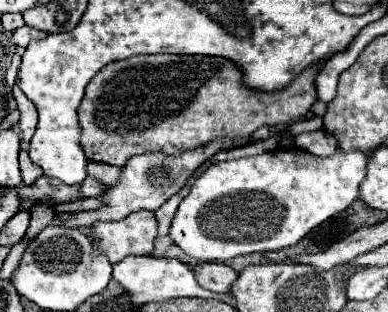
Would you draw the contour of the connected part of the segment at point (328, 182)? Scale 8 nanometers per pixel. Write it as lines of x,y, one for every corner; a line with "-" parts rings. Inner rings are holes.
293,148
217,162
195,180
189,196
179,204
169,228
169,238
185,254
203,262
223,262
243,254
293,246
311,228
323,224
325,220
351,206
351,202
359,196
359,184
363,182
363,176
367,172
367,160
369,154
363,152
335,152
333,156
321,158

